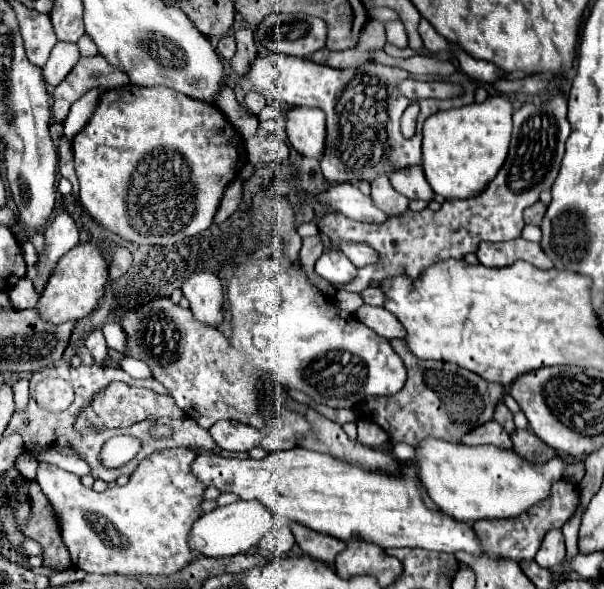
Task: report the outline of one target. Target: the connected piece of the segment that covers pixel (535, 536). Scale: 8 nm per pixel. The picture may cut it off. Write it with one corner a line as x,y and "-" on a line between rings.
558,479
552,483
552,491
550,491
550,497
532,505
526,513
522,513
518,517
518,525
516,525
516,517
514,519
478,519
474,523
474,531
478,533
480,541
482,541
482,547
494,555
494,557
508,557
512,561
522,561
522,559
534,559
544,535
550,531
550,529
560,529
578,509
578,503
580,503
580,491
578,491
578,485
570,479

